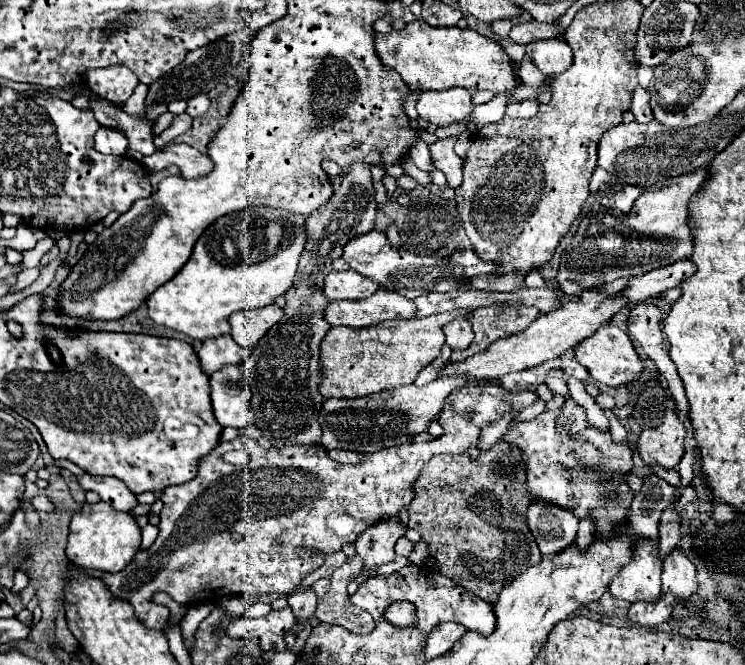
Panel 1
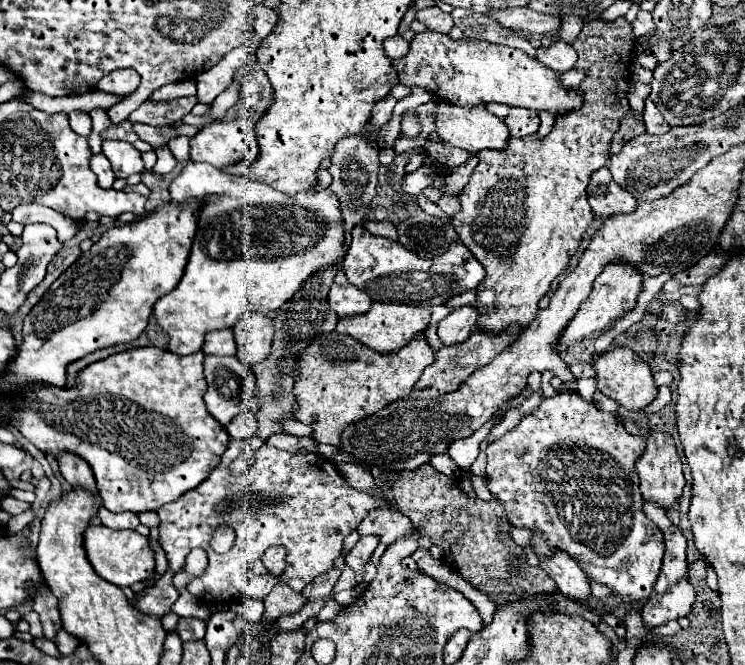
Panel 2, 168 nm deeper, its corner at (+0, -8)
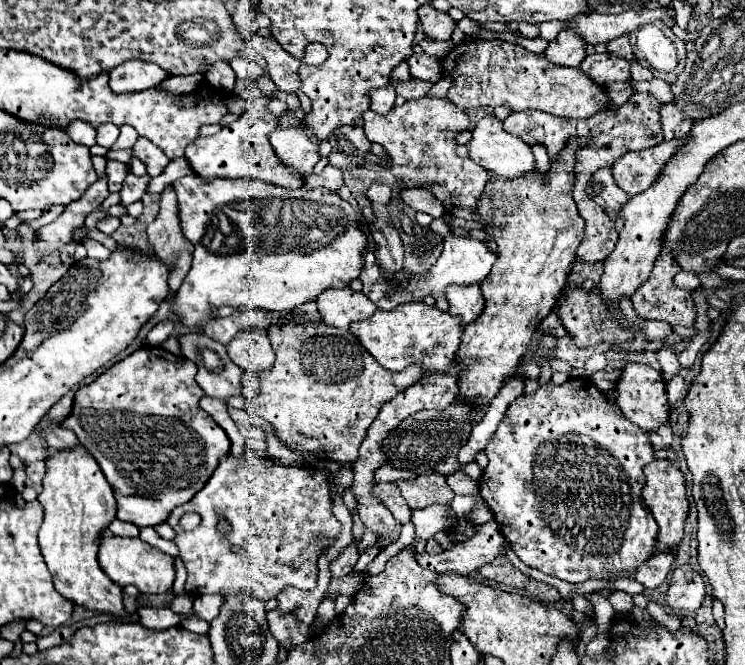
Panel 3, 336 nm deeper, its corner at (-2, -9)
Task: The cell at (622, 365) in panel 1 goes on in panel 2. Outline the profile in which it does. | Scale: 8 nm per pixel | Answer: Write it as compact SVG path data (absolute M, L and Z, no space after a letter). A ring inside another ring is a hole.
M614 348L610 352L598 354L592 360L592 366L596 370L598 390L602 394L606 394L608 398L616 400L620 406L624 406L628 410L644 410L656 398L658 390L656 390L650 366L634 350L630 350L630 348Z

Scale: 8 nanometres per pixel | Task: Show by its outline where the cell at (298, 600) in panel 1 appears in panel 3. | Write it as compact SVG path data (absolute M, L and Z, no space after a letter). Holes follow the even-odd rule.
M352 541L346 549L342 549L342 553L330 563L330 571L332 575L348 575L356 571L356 561L360 557L358 553L358 543L360 541Z

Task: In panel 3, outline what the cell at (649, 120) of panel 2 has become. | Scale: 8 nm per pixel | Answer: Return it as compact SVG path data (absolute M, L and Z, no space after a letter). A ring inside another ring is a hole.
M668 103L662 107L662 131L666 141L686 137L692 129L694 119L690 119L678 105Z

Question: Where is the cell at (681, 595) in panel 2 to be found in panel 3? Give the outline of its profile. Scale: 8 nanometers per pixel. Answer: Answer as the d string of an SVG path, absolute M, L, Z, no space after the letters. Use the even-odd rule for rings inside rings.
M682 565L682 567L676 567L670 577L666 605L670 609L696 611L704 601L704 593L706 593L706 587L704 587L702 575L696 573L692 567Z

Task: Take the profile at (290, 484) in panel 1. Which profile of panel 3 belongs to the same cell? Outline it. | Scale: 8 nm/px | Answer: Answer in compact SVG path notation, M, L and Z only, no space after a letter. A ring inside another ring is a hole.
M246 449L242 459L234 459L230 455L220 459L220 465L216 467L214 475L206 483L190 503L184 503L182 507L176 507L168 519L168 525L176 529L174 543L180 549L180 557L188 569L188 581L186 581L186 593L190 595L204 595L204 593L238 593L250 587L250 591L262 599L268 601L276 597L286 587L298 587L298 589L314 589L318 579L318 555L334 545L340 523L332 515L332 499L330 499L330 479L320 469L312 467L298 467L290 465L284 467L270 457L254 457L250 449ZM214 511L222 511L224 519L230 521L230 533L222 535L216 527L220 523L220 517ZM184 513L198 513L202 517L200 525L192 531L184 531L180 527L180 519ZM232 545L238 545L244 549L244 557L238 557L230 551Z

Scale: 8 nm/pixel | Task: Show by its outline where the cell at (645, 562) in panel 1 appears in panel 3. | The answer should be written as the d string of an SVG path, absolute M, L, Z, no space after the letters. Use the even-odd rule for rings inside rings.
M570 377L564 385L554 385L552 381L538 387L538 391L530 395L520 395L510 407L506 409L504 419L500 421L494 437L490 439L486 447L488 455L488 467L482 473L480 479L480 495L490 507L504 539L508 545L514 549L514 553L530 567L536 567L544 571L546 575L554 575L562 581L568 583L582 583L588 579L604 579L606 575L618 575L618 577L634 577L634 571L638 565L642 565L646 559L652 557L654 549L654 535L658 533L658 525L654 523L654 517L650 515L644 499L642 499L642 489L646 485L646 477L642 473L642 467L654 461L654 447L650 443L650 437L646 431L642 431L638 425L626 421L622 415L620 407L616 403L610 403L606 395L588 379L588 377Z

